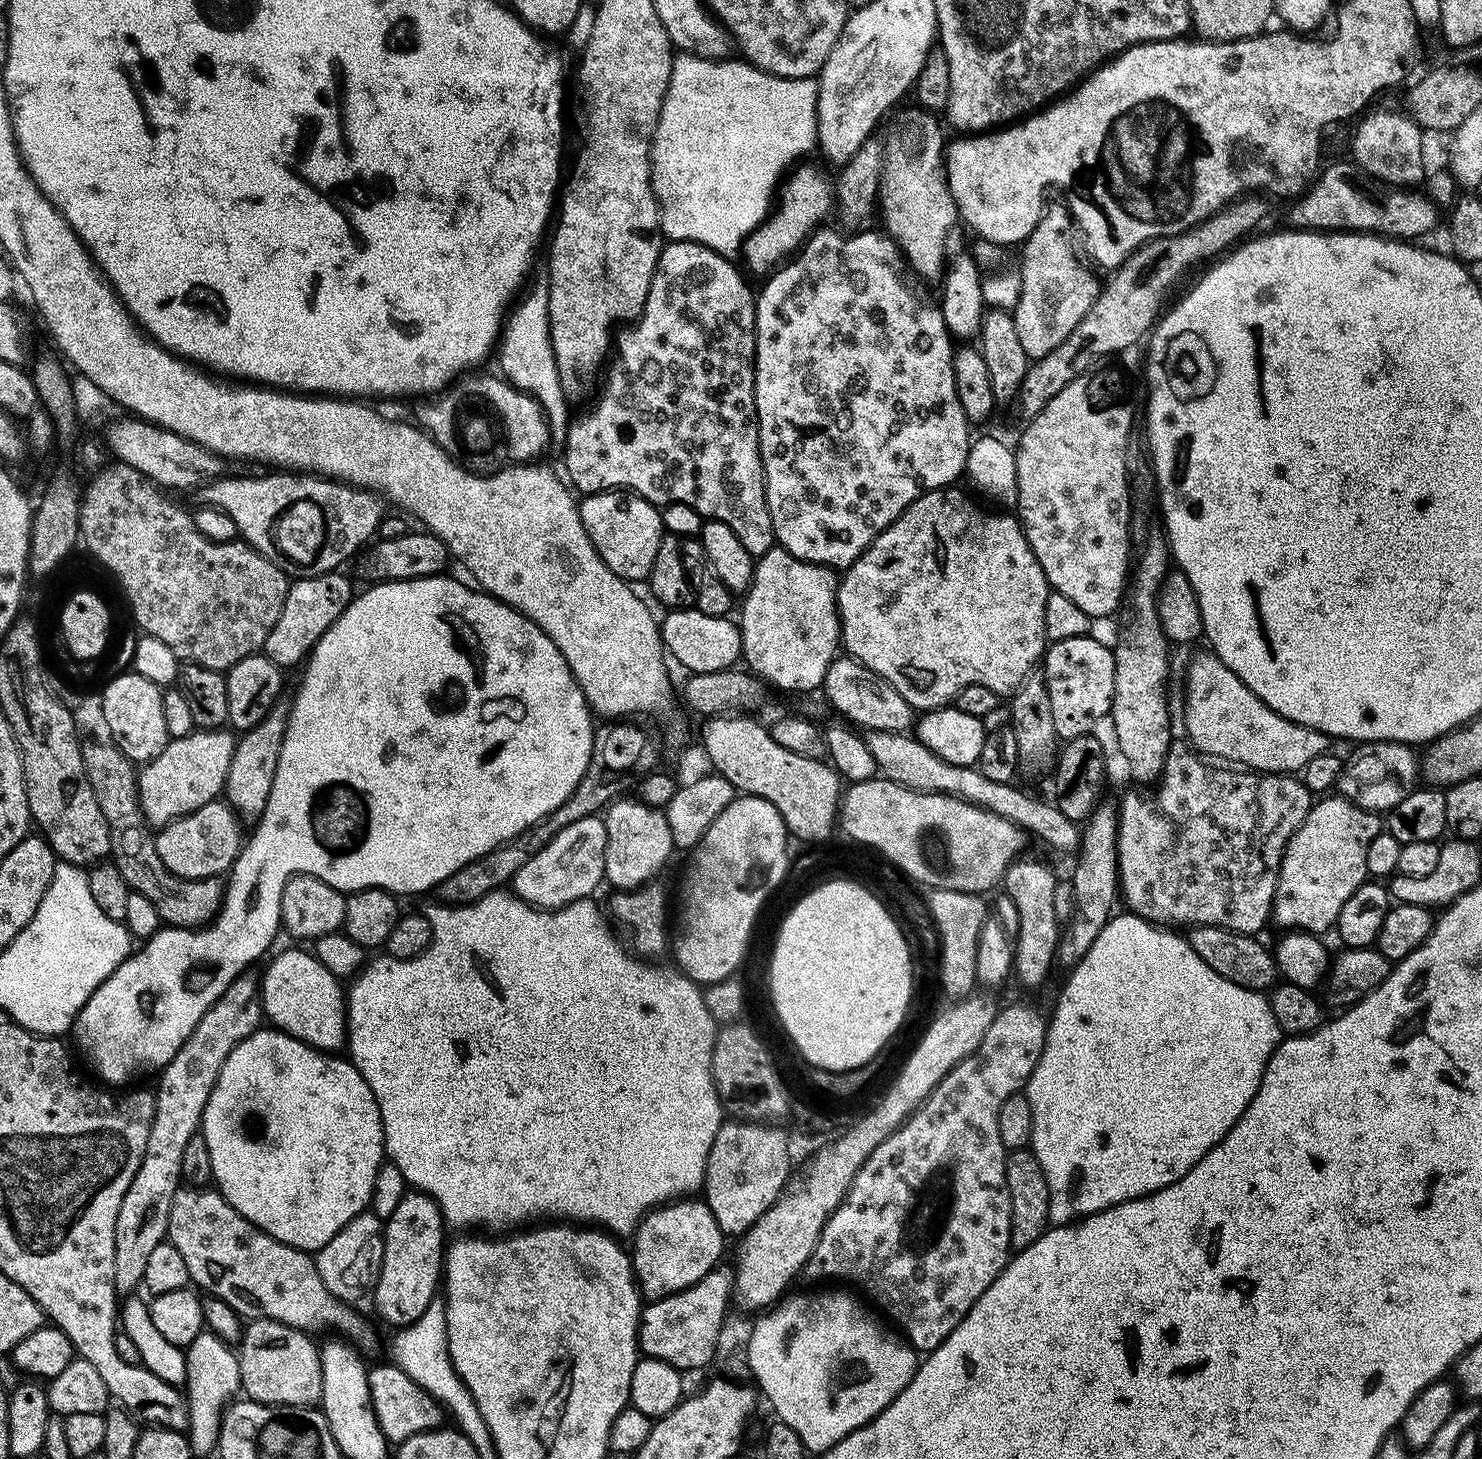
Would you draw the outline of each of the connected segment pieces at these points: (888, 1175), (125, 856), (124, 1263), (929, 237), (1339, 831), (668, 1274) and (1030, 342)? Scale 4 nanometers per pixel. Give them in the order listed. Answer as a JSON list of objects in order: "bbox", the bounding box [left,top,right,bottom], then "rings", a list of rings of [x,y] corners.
[{"bbox":[802,1004,1046,1354],"rings":[[[1008,1004],[1005,1008],[1003,1005],[990,1022],[986,1034],[982,1034],[982,1042],[978,1042],[976,1049],[966,1058],[962,1058],[962,1062],[958,1062],[946,1074],[946,1078],[938,1082],[938,1086],[926,1097],[924,1103],[869,1154],[864,1165],[854,1174],[844,1201],[828,1216],[828,1221],[820,1231],[820,1240],[817,1241],[812,1256],[802,1269],[805,1277],[807,1275],[829,1276],[832,1279],[829,1281],[832,1282],[845,1280],[848,1284],[857,1284],[865,1292],[863,1295],[899,1329],[904,1339],[916,1349],[917,1353],[927,1354],[933,1352],[938,1346],[942,1346],[942,1342],[946,1342],[946,1338],[956,1329],[958,1322],[966,1318],[974,1302],[978,1302],[978,1298],[986,1294],[989,1286],[996,1281],[997,1276],[1008,1265],[1012,1248],[1012,1215],[1010,1214],[1010,1190],[1006,1186],[1006,1166],[1004,1165],[1006,1149],[1002,1142],[1002,1134],[998,1134],[998,1114],[1002,1110],[1002,1102],[1006,1102],[1006,1098],[1017,1095],[1027,1085],[1034,1066],[1038,1066],[1040,1055],[1044,1052],[1045,1035],[1046,1016],[1043,1016],[1034,1005]]]},{"bbox":[83,742,225,928],"rings":[[[111,742],[85,743],[83,749],[86,778],[90,778],[94,798],[98,798],[98,806],[102,806],[102,814],[106,814],[110,830],[110,860],[122,874],[129,889],[148,898],[167,927],[202,928],[205,924],[211,924],[224,901],[225,881],[219,876],[205,880],[187,880],[166,870],[166,862],[162,862],[162,854],[158,854],[155,835],[150,831],[140,808],[140,798],[137,795],[138,772],[133,761],[126,759]]]},{"bbox":[114,974,262,1294],"rings":[[[245,974],[237,978],[220,997],[213,1002],[210,1010],[202,1014],[198,1026],[186,1038],[186,1042],[174,1054],[174,1058],[159,1073],[160,1089],[155,1089],[156,1113],[154,1122],[150,1126],[150,1138],[144,1151],[142,1162],[122,1198],[122,1206],[118,1210],[118,1222],[114,1230],[114,1282],[117,1293],[132,1294],[141,1287],[146,1274],[146,1262],[154,1248],[166,1240],[168,1235],[168,1211],[172,1205],[172,1196],[181,1183],[183,1170],[182,1154],[185,1153],[186,1144],[192,1136],[197,1135],[202,1124],[202,1117],[206,1110],[206,1102],[214,1090],[216,1080],[220,1077],[222,1066],[227,1062],[228,1056],[234,1046],[243,1044],[247,1036],[253,1035],[262,1021],[260,1007],[260,986],[257,977]]]},{"bbox":[878,106,960,281],"rings":[[[916,106],[905,118],[904,129],[900,132],[900,145],[893,152],[891,149],[886,160],[878,204],[882,209],[882,216],[884,212],[883,231],[892,237],[906,264],[908,260],[909,266],[918,275],[925,276],[928,280],[939,281],[946,268],[946,257],[949,255],[948,239],[952,236],[952,227],[960,220],[960,211],[956,208],[956,199],[948,186],[944,128],[936,116],[939,115],[935,111]]]},{"bbox":[1271,794,1382,934],"rings":[[[1339,794],[1317,799],[1308,818],[1290,838],[1280,863],[1271,919],[1280,930],[1324,934],[1336,923],[1350,894],[1369,879],[1367,847],[1382,831],[1382,820]]]},{"bbox":[630,1198,726,1300],"rings":[[[680,1198],[645,1212],[640,1223],[636,1225],[636,1231],[631,1240],[630,1255],[632,1270],[636,1273],[636,1283],[648,1300],[657,1300],[663,1296],[681,1292],[683,1288],[697,1284],[706,1274],[710,1274],[712,1269],[721,1263],[720,1255],[724,1252],[726,1235],[719,1228],[710,1206],[703,1199]]]},{"bbox":[1010,203,1102,361],"rings":[[[1049,203],[1044,209],[1043,218],[1031,225],[1022,245],[1024,253],[1020,256],[1018,269],[1020,293],[1010,313],[1029,361],[1042,359],[1050,354],[1050,350],[1058,350],[1058,346],[1070,338],[1070,330],[1074,330],[1082,318],[1086,318],[1086,310],[1090,310],[1102,287],[1080,265],[1081,257],[1078,252],[1076,257],[1072,249],[1072,236],[1068,231],[1073,231],[1073,228],[1074,221],[1067,203]]]}]

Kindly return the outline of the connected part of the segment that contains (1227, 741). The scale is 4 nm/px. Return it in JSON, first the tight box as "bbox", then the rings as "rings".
{"bbox":[1184,656,1329,774],"rings":[[[1196,656],[1188,668],[1188,693],[1184,696],[1184,728],[1188,731],[1187,743],[1195,751],[1209,757],[1219,758],[1224,762],[1231,762],[1236,766],[1243,766],[1253,772],[1271,772],[1273,774],[1300,774],[1303,773],[1306,762],[1317,754],[1329,751],[1329,737],[1318,730],[1307,728],[1301,724],[1290,722],[1282,718],[1262,698],[1258,698],[1230,670],[1215,656]]]}

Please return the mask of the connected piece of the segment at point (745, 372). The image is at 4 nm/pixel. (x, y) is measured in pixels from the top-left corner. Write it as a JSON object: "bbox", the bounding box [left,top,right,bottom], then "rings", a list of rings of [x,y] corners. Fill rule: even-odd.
{"bbox":[562,240,774,558],"rings":[[[674,240],[665,243],[660,251],[658,266],[654,270],[654,278],[650,282],[650,290],[646,298],[644,313],[624,332],[615,337],[614,355],[607,365],[608,377],[604,380],[604,389],[600,392],[600,401],[596,409],[585,420],[573,419],[568,425],[567,439],[562,444],[564,449],[564,468],[568,471],[567,479],[577,493],[629,490],[655,505],[669,503],[685,504],[698,514],[709,520],[726,522],[734,534],[750,550],[754,558],[766,554],[774,546],[772,535],[772,519],[764,493],[764,467],[760,457],[760,439],[758,438],[758,422],[756,421],[756,301],[754,292],[748,289],[746,281],[731,259],[708,248],[705,244],[695,244],[689,240]]]}

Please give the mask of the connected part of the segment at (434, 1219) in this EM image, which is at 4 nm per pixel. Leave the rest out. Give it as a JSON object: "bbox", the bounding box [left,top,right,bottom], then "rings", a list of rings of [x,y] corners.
{"bbox":[374,1190,446,1326],"rings":[[[415,1190],[405,1191],[398,1202],[397,1209],[383,1225],[384,1257],[382,1258],[381,1274],[374,1291],[376,1308],[380,1316],[388,1324],[395,1326],[407,1326],[420,1318],[427,1308],[433,1307],[438,1296],[438,1285],[442,1280],[442,1263],[446,1251],[446,1239],[444,1240],[446,1225],[444,1215],[432,1197],[424,1192]]]}

